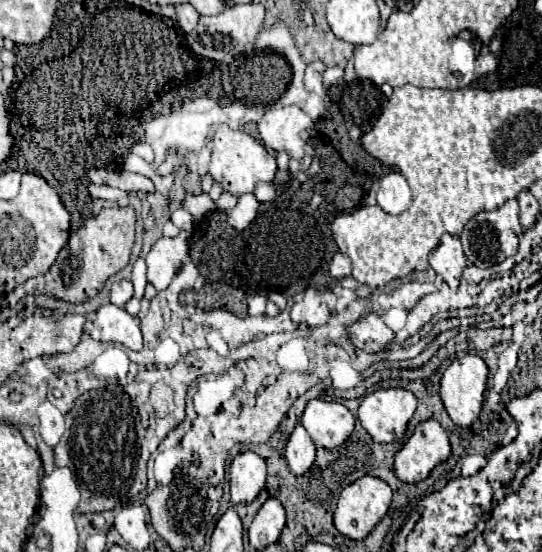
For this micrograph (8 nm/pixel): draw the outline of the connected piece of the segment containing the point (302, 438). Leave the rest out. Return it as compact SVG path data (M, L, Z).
M298 423L286 443L286 461L290 471L294 475L304 475L314 463L314 457L316 457L316 445L306 433L306 429Z

